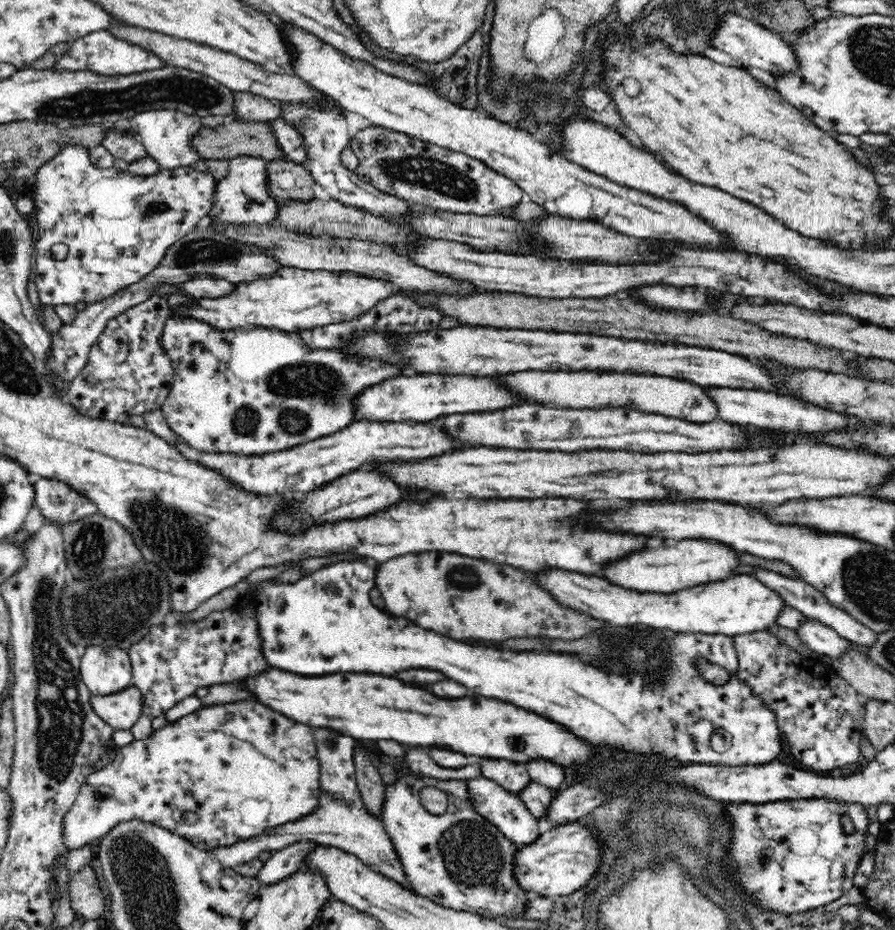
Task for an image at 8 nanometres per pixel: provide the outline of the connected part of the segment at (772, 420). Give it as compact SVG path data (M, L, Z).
M708 388L708 394L714 398L722 420L738 422L738 424L752 424L758 428L778 428L784 432L818 433L830 432L831 429L858 428L862 420L854 415L834 413L816 404L803 403L802 399L790 398L776 392L766 392L758 389L746 388Z

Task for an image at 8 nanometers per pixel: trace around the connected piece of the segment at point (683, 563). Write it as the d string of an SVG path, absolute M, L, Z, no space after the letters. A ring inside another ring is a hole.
M682 540L674 546L660 546L656 550L646 548L646 552L634 552L618 564L609 564L601 576L612 584L622 588L634 589L636 592L660 592L662 594L678 592L706 582L724 580L731 577L738 568L738 553L727 544L706 540Z

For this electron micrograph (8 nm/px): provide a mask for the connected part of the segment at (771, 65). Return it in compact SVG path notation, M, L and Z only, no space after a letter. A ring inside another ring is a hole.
M726 14L720 30L714 34L714 48L724 50L738 59L743 67L758 68L778 76L778 73L794 73L799 68L798 59L790 43L784 41L776 32L762 28L762 25L742 18L740 14Z

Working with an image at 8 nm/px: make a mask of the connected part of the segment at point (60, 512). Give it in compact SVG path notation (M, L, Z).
M40 478L33 484L35 503L46 520L58 521L62 529L74 520L97 513L97 506L71 486L55 478Z

